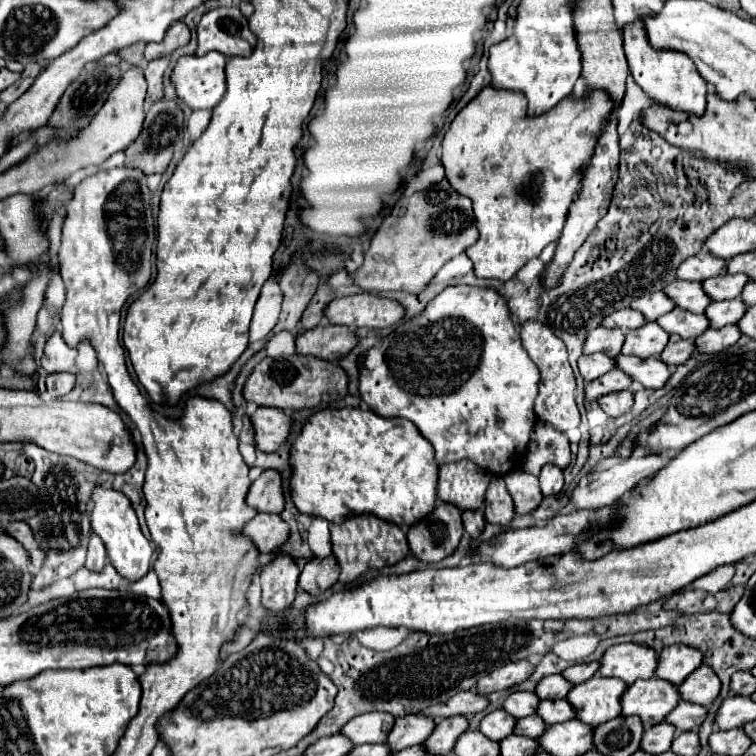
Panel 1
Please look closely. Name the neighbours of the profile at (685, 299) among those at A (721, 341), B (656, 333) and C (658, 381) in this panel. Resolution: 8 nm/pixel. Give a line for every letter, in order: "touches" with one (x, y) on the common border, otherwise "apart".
A: apart
B: apart
C: apart

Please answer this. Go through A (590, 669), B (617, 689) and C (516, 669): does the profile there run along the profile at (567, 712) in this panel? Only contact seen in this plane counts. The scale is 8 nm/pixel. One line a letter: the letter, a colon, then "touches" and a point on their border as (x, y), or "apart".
A: apart
B: touches (571, 706)
C: apart

